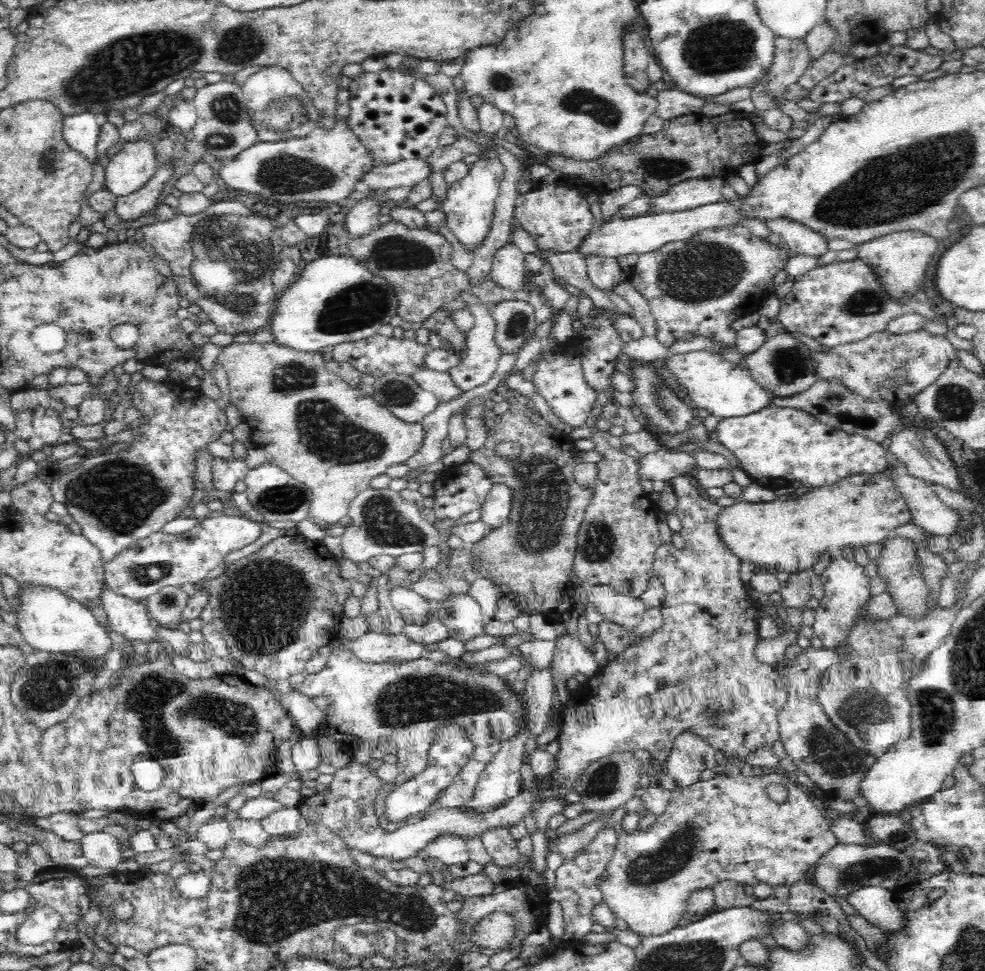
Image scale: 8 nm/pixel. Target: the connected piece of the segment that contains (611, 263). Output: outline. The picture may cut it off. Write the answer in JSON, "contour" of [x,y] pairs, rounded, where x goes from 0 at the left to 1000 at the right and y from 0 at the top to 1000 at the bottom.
{"contour":[[[603,261],[594,265],[594,271],[597,275],[597,284],[604,297],[617,301],[630,292],[632,276],[629,275],[625,265]]]}

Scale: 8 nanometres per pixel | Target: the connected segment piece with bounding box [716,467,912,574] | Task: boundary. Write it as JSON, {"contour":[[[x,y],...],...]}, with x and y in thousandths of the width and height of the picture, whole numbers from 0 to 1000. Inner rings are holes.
{"contour":[[[910,481],[897,484],[893,488],[868,488],[860,490],[853,497],[822,504],[819,509],[798,516],[761,518],[749,515],[744,521],[735,521],[729,527],[729,553],[741,572],[749,574],[752,579],[762,579],[774,588],[804,591],[823,586],[830,573],[844,563],[853,565],[890,561],[904,554],[911,543],[926,538],[918,514],[904,495],[904,491],[918,487],[919,481]]]}

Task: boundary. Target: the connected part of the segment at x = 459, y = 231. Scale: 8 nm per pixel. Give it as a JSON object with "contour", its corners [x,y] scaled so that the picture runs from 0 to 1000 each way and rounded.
{"contour":[[[491,163],[478,169],[477,177],[469,185],[455,189],[454,201],[449,210],[453,222],[453,235],[465,245],[469,255],[479,264],[489,253],[489,249],[497,239],[503,206],[508,200],[510,185],[512,185],[512,170]]]}

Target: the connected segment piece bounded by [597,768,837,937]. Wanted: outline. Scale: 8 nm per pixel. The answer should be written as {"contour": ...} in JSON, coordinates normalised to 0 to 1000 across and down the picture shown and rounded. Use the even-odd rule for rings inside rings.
{"contour":[[[728,792],[727,799],[721,803],[709,804],[707,807],[702,807],[696,812],[686,812],[681,816],[680,826],[675,832],[674,836],[667,840],[666,846],[658,851],[654,856],[645,854],[642,858],[635,855],[628,859],[627,867],[625,868],[625,875],[623,875],[623,882],[615,894],[617,904],[615,908],[606,910],[611,918],[613,930],[619,934],[619,937],[623,938],[625,945],[631,946],[636,950],[639,958],[646,962],[656,964],[672,964],[674,961],[680,960],[682,956],[688,954],[688,950],[692,947],[692,939],[697,937],[697,925],[698,922],[706,917],[713,917],[722,915],[725,910],[733,907],[745,907],[753,911],[763,911],[764,913],[772,908],[777,908],[786,913],[791,910],[797,910],[802,912],[807,908],[814,907],[818,904],[818,900],[822,898],[824,891],[835,882],[839,876],[842,876],[845,871],[850,868],[850,863],[846,860],[846,857],[842,854],[842,842],[837,837],[837,834],[828,826],[826,821],[820,814],[814,812],[810,807],[806,800],[799,798],[798,796],[779,796],[774,799],[755,799],[755,797],[749,797],[749,799],[738,799],[733,792]],[[784,806],[794,807],[799,812],[799,823],[795,827],[789,827],[781,823],[782,816],[780,809]]]}

